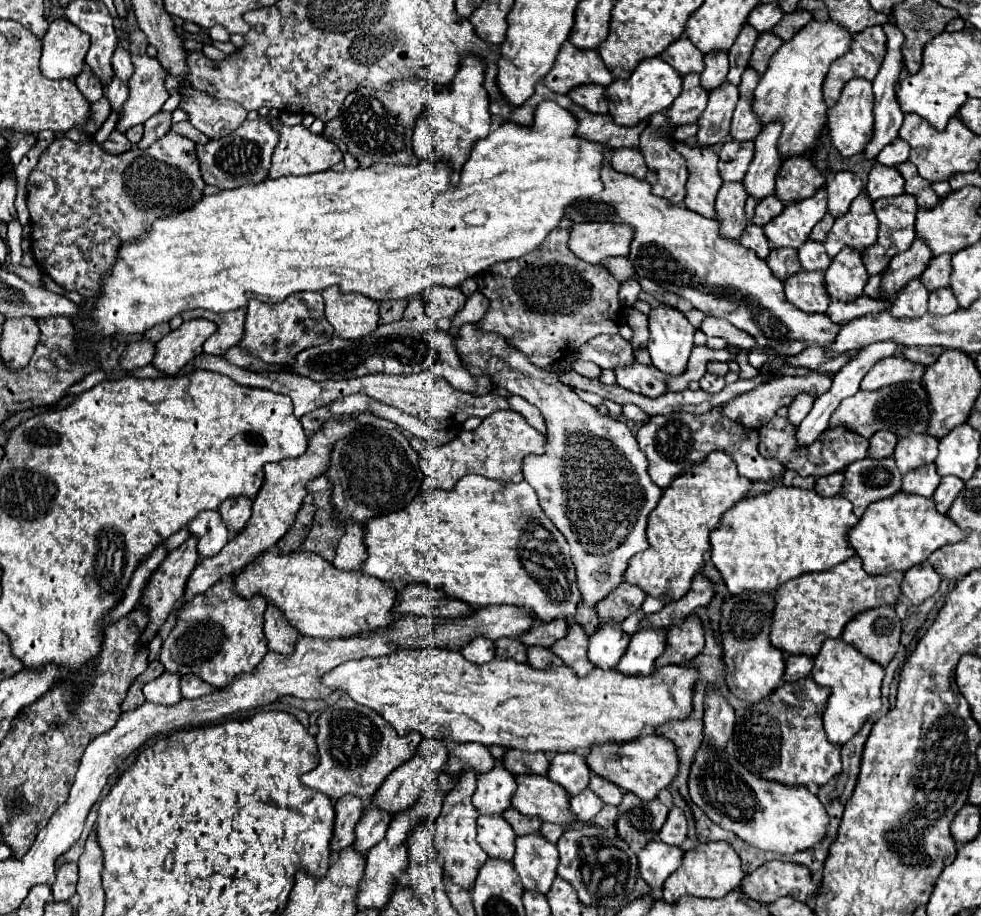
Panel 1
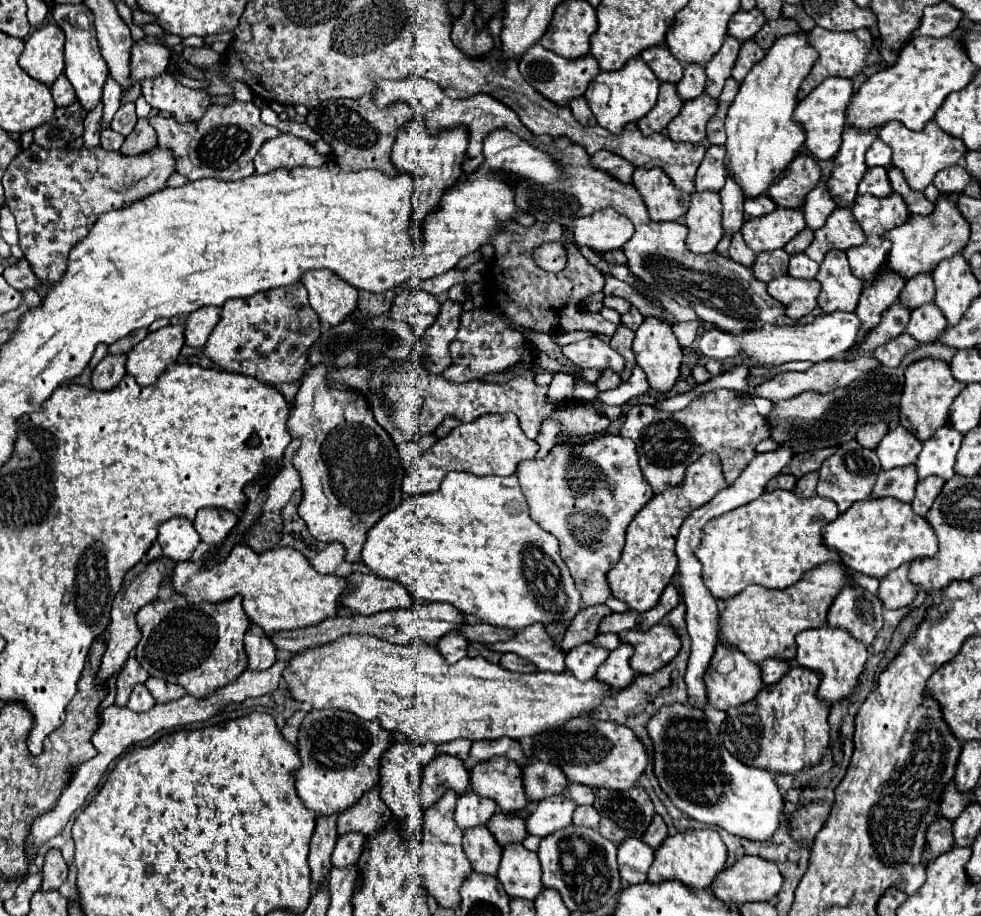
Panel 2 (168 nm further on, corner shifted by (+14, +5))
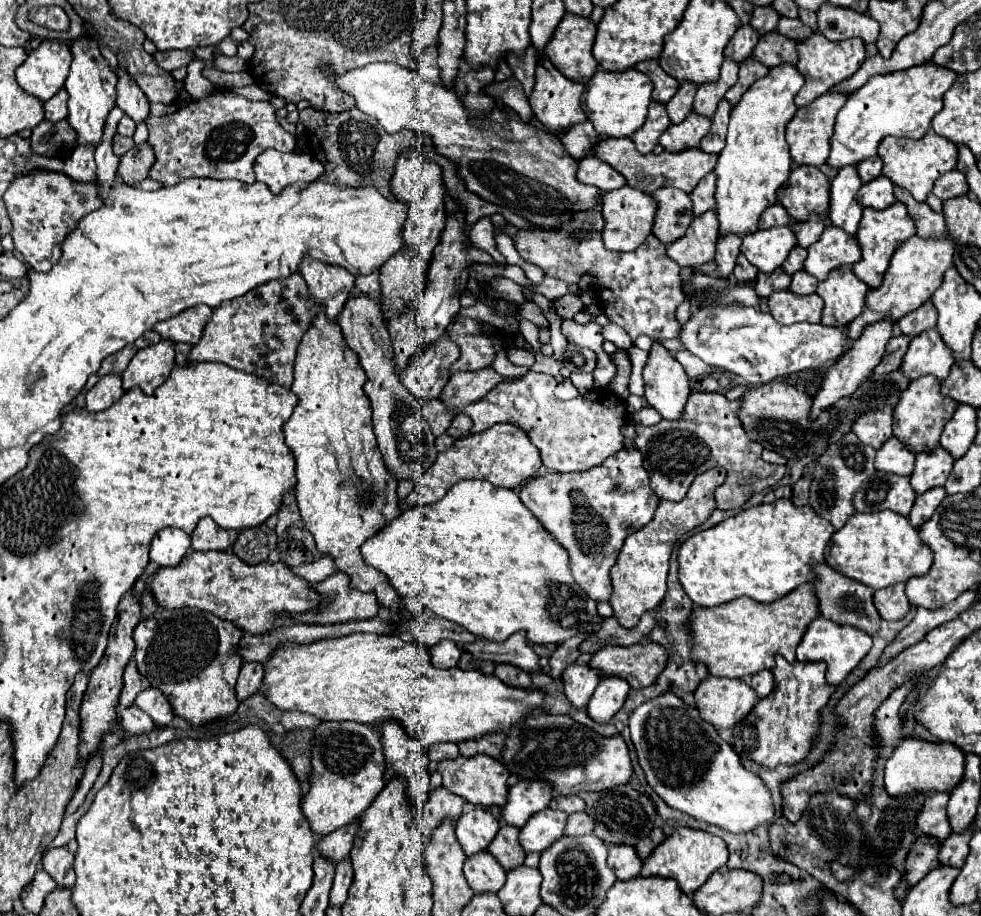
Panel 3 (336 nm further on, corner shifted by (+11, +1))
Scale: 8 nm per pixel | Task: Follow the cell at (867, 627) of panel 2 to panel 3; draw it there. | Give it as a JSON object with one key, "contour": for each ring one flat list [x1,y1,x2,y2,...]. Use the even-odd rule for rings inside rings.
{"contour":[[812,564,812,572,816,572,814,578,814,594,818,598,818,610,822,616,830,618,836,624,850,624,856,626,868,634,874,634,880,626,880,614,874,608,872,602,872,594,874,590,856,582,856,580,848,580,844,578,840,572,832,570,828,564]]}

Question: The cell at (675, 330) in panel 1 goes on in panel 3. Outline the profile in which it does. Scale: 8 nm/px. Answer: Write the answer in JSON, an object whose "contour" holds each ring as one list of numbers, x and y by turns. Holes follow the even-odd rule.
{"contour":[[654,342,642,378,646,402,658,410,664,420,680,420,692,392,690,378,662,344]]}

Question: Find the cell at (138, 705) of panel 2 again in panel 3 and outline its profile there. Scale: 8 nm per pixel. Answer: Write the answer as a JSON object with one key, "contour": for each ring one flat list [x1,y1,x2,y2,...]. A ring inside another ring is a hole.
{"contour":[[130,706,122,712,120,716,120,724,124,728,126,734,130,736,140,736,140,734,150,734,154,730,154,722,150,716,146,716,146,712,140,712,138,708]]}

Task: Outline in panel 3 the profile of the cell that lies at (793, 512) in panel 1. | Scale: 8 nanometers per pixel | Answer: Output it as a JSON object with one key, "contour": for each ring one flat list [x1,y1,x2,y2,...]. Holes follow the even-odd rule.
{"contour":[[780,498,772,504,760,504,738,512,718,526,690,536,678,550,678,580,696,606,718,606,740,596,748,596,760,604,774,602,800,584,812,582,810,562,824,562,824,550,834,534,832,524,820,518,810,506,794,506,792,500]]}

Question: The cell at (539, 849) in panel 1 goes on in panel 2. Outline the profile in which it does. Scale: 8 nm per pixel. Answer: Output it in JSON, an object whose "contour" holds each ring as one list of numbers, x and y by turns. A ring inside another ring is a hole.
{"contour":[[509,844,509,848,503,848,497,878,511,898,535,900,543,888,537,852,527,850,523,844]]}

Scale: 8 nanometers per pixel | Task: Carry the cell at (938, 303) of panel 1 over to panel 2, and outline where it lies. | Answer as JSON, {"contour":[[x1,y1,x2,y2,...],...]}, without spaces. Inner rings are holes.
{"contour":[[923,304,921,308,915,308,911,312,907,332,917,342,933,342,945,330,945,324,947,320,945,316,941,316,937,304]]}

